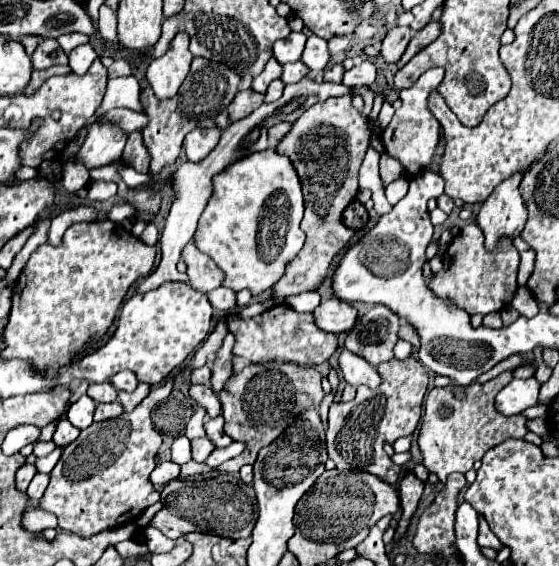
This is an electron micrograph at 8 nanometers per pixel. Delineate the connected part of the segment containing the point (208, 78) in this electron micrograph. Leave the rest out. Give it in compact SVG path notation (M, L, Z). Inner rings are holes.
M193 58L191 72L173 98L159 100L149 86L141 92L141 104L145 108L145 114L149 116L149 124L141 132L143 132L143 142L151 152L151 174L159 174L159 170L165 164L173 164L177 160L183 138L193 128L197 128L199 120L213 118L217 112L229 106L229 102L239 92L239 82L241 82L239 74L235 74L225 64L207 58Z

